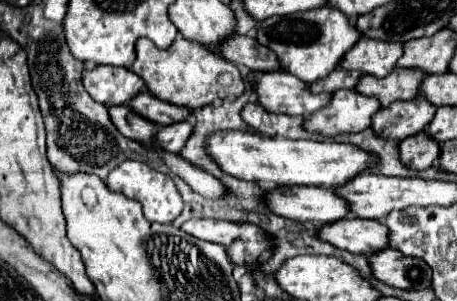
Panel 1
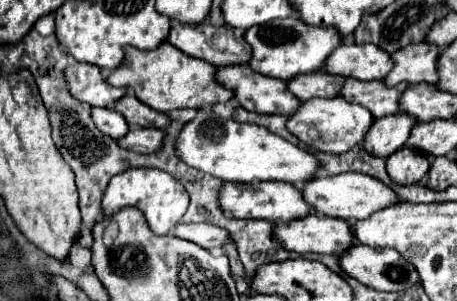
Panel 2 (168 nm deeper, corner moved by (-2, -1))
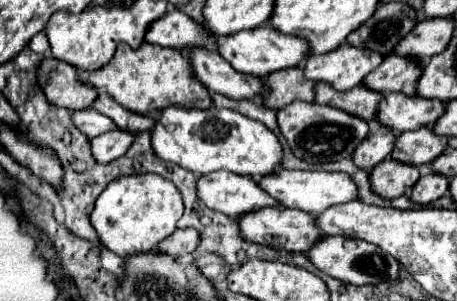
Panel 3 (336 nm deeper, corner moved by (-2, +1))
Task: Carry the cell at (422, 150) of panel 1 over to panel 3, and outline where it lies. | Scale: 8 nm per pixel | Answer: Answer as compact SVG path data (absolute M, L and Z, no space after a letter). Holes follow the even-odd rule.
M388 157L380 165L376 165L376 169L370 171L370 177L372 177L372 189L378 195L394 199L410 193L410 189L420 177L420 169L416 165L404 165Z

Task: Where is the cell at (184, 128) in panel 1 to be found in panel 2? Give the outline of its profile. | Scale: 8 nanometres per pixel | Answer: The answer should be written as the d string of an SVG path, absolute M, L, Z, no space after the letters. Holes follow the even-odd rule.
M136 127L136 129L130 129L116 143L120 143L120 147L124 147L128 151L134 151L134 153L154 153L154 151L160 149L162 137L164 137L164 133L160 129Z

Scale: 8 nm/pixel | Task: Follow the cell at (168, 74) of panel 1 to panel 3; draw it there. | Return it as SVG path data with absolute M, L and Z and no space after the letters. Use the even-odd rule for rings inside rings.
M142 43L138 49L130 49L128 45L118 45L116 55L108 65L104 65L98 71L92 73L80 73L80 79L86 81L88 85L94 85L96 89L106 87L106 91L126 109L134 113L150 113L154 109L166 109L172 105L178 107L200 107L200 109L210 109L212 107L212 97L208 89L194 77L192 71L192 61L188 55L176 51L176 49L166 49L160 45L152 43Z

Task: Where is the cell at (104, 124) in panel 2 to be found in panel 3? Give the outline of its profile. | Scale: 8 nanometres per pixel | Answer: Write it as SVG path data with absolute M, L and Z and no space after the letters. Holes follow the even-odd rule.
M92 107L74 111L74 113L72 113L72 119L76 121L76 127L78 127L82 133L88 133L90 139L92 139L92 137L98 137L98 135L102 135L102 133L106 133L106 131L116 129L116 123L114 123L110 117L98 113L98 111L92 109Z

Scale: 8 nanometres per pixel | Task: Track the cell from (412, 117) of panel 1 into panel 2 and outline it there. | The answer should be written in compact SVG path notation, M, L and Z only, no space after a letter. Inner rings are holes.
M402 111L382 117L382 119L376 119L372 123L372 127L368 129L362 147L370 155L390 157L394 151L404 147L414 123L416 121L412 119L412 115L404 115Z

